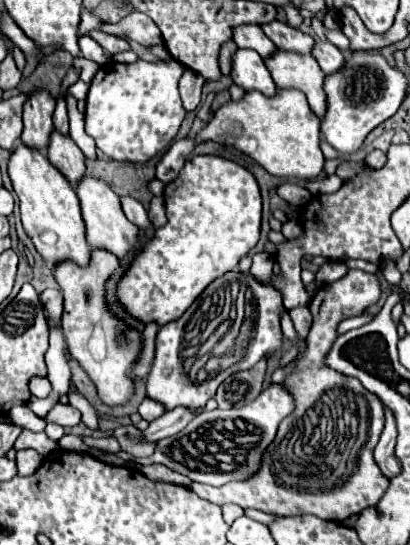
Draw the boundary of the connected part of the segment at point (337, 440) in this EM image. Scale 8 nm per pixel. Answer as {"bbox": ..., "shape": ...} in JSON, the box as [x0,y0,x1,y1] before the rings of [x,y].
{"bbox":[189,270,389,522],"shape":[[[349,270],[345,278],[317,290],[309,302],[313,324],[305,340],[305,350],[295,358],[293,372],[281,382],[293,396],[295,410],[279,424],[275,440],[263,452],[261,468],[241,482],[227,482],[219,488],[193,482],[189,490],[219,506],[233,502],[241,508],[257,508],[275,516],[313,514],[331,522],[343,522],[381,500],[389,480],[381,476],[373,460],[373,450],[385,426],[383,404],[359,380],[341,376],[321,364],[329,344],[337,338],[337,324],[363,314],[379,296],[377,276],[363,270]]]}

